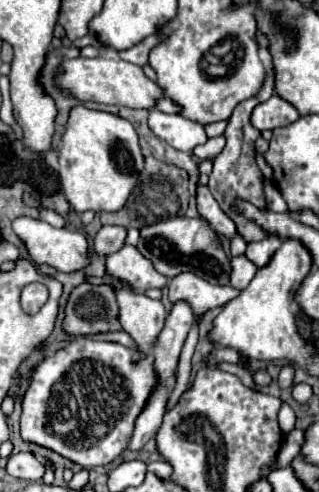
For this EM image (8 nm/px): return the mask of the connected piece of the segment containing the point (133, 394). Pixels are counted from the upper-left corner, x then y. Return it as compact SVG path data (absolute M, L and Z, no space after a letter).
M78 337L70 345L58 349L54 355L40 361L34 369L26 395L22 399L22 415L20 415L20 435L28 443L36 443L46 447L72 463L82 465L84 469L92 469L96 465L108 465L114 461L128 445L128 437L132 435L132 421L136 413L148 401L148 393L152 385L156 385L156 371L152 369L152 355L140 357L136 361L136 353L120 343L108 341L92 341L88 337Z

